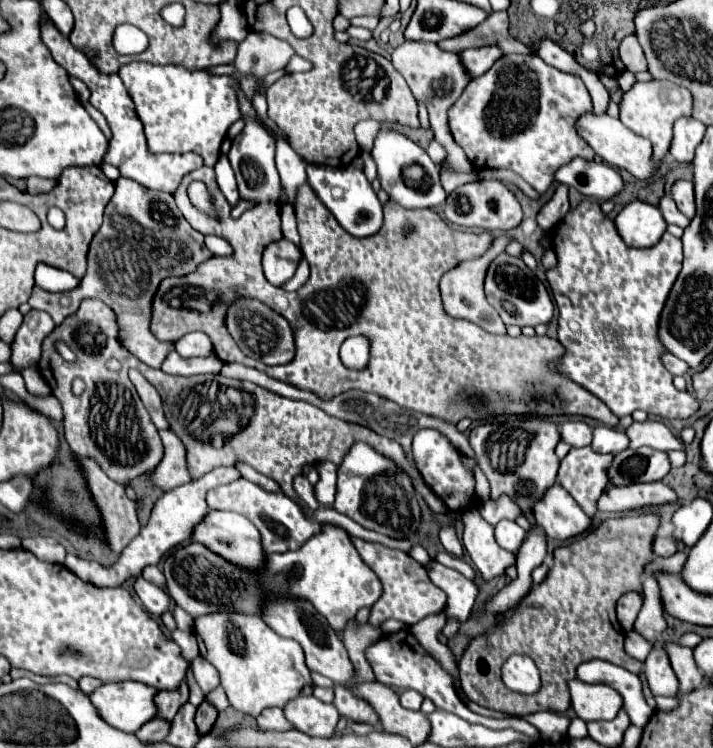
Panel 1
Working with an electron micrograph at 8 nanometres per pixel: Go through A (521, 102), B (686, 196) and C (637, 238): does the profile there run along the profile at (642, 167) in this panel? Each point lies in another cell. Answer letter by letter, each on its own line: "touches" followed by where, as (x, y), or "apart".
A: touches (580, 136)
B: apart
C: apart

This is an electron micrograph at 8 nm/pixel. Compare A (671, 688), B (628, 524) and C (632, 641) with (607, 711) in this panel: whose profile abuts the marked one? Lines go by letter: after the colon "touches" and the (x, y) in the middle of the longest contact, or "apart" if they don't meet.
A: apart
B: touches (568, 691)
C: apart

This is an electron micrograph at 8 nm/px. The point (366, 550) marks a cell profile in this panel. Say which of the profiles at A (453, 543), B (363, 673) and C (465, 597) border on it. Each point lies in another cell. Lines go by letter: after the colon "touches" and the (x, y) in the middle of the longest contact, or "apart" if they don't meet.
A: apart
B: touches (372, 625)
C: touches (437, 586)

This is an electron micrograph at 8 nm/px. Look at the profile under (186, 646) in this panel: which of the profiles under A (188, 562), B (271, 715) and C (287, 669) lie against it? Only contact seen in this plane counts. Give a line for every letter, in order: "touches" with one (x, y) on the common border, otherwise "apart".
A: touches (186, 611)
B: apart
C: touches (196, 637)

